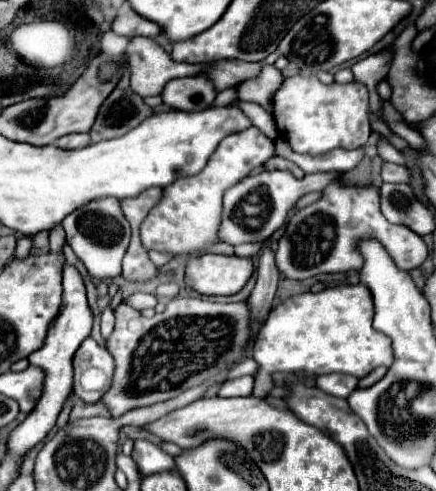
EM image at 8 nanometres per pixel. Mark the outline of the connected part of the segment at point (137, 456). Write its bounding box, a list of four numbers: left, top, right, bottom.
[133,439,175,475]

